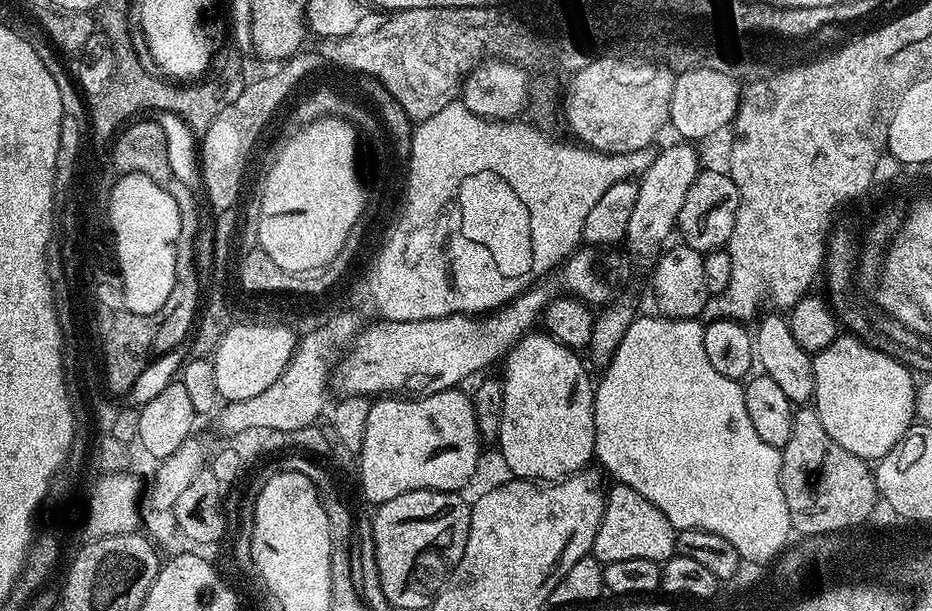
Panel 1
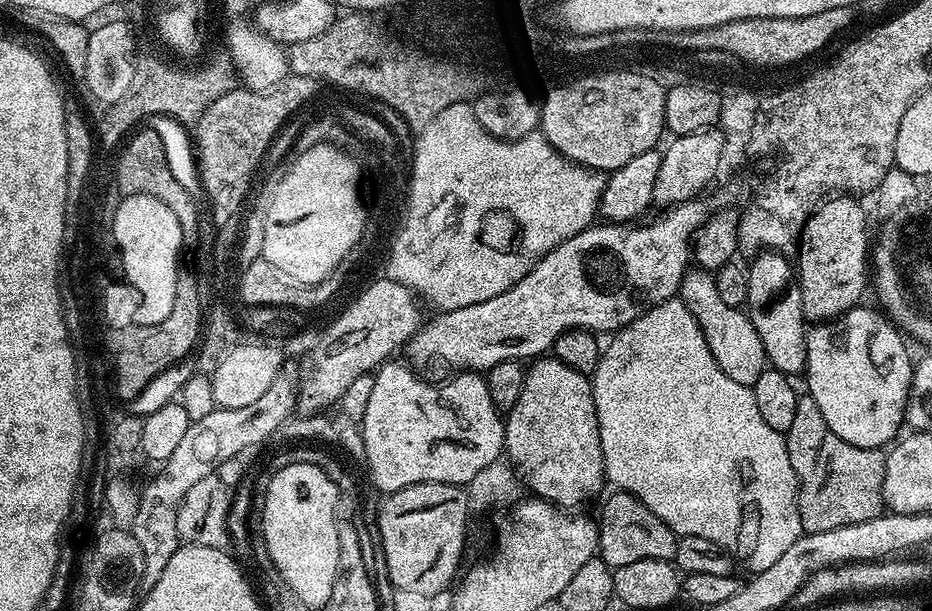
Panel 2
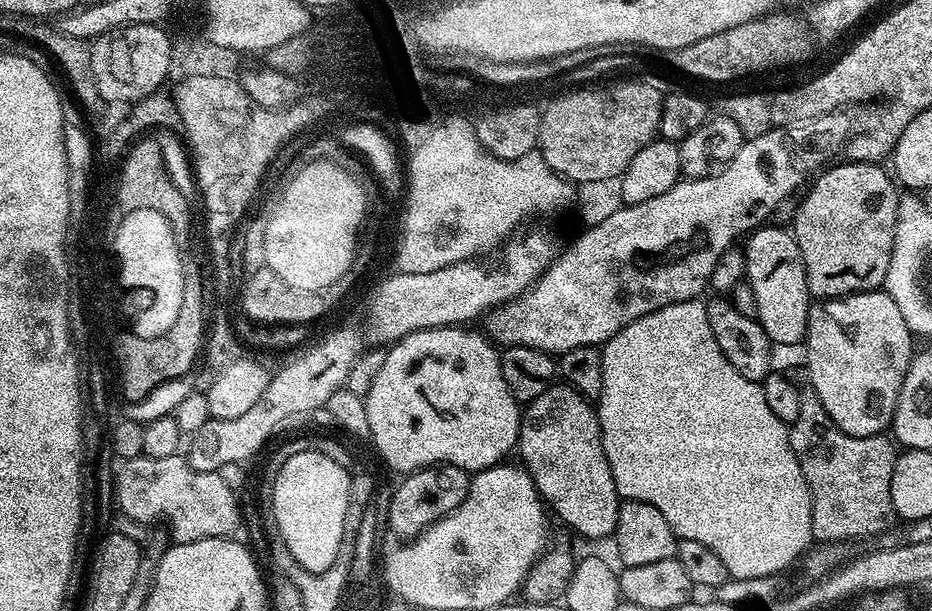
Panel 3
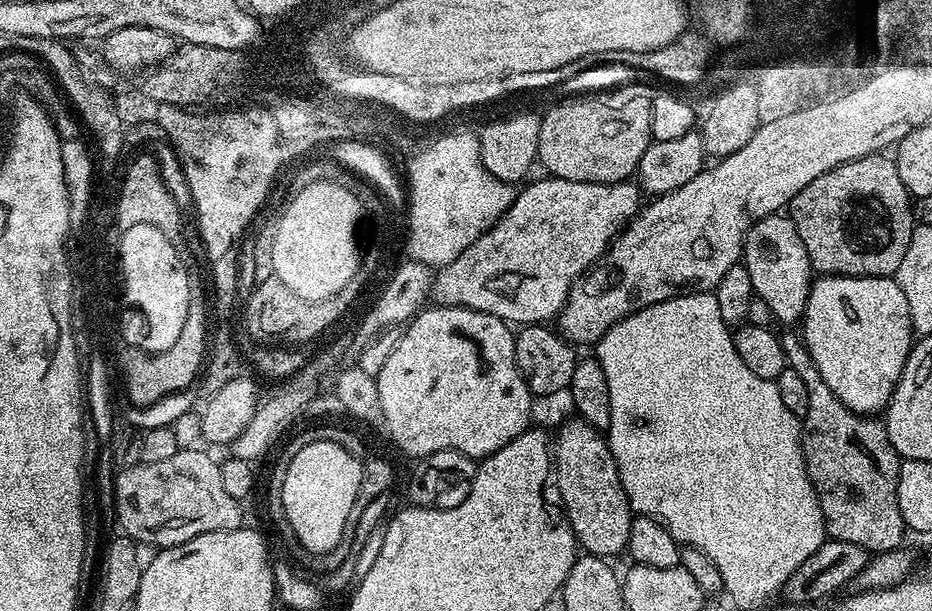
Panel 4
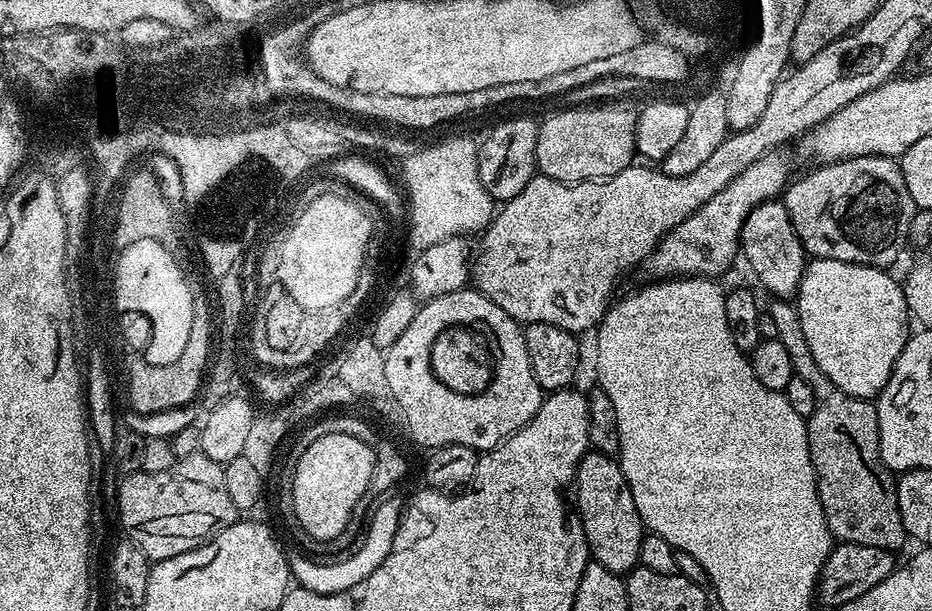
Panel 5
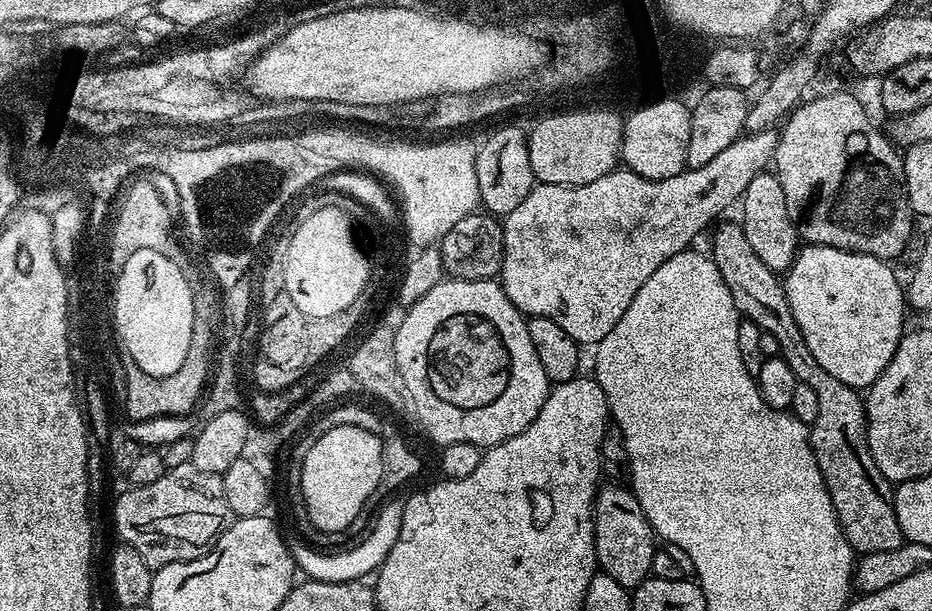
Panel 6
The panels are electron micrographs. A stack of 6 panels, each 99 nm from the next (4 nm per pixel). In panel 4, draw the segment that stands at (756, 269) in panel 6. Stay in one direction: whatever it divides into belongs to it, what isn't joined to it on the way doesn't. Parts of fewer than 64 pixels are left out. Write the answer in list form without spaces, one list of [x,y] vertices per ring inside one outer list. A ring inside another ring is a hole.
[[[785,331],[780,336],[780,344],[784,348],[784,359],[787,367],[792,368],[806,385],[806,395],[810,398],[810,406],[806,406],[806,414],[802,417],[800,445],[804,451],[804,461],[808,467],[808,477],[820,499],[820,509],[824,515],[824,531],[831,539],[842,542],[854,542],[854,546],[862,546],[870,554],[889,552],[901,547],[905,542],[906,529],[902,510],[898,510],[898,470],[901,456],[894,450],[888,437],[888,425],[883,419],[872,414],[861,414],[850,410],[826,386],[822,374],[818,374],[818,366],[810,358],[808,349],[804,347],[801,337]]]

